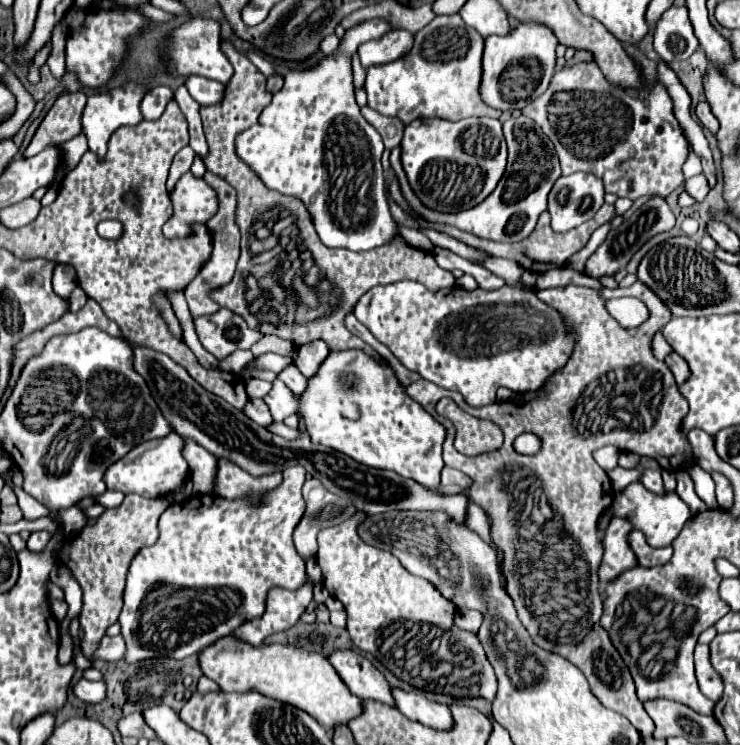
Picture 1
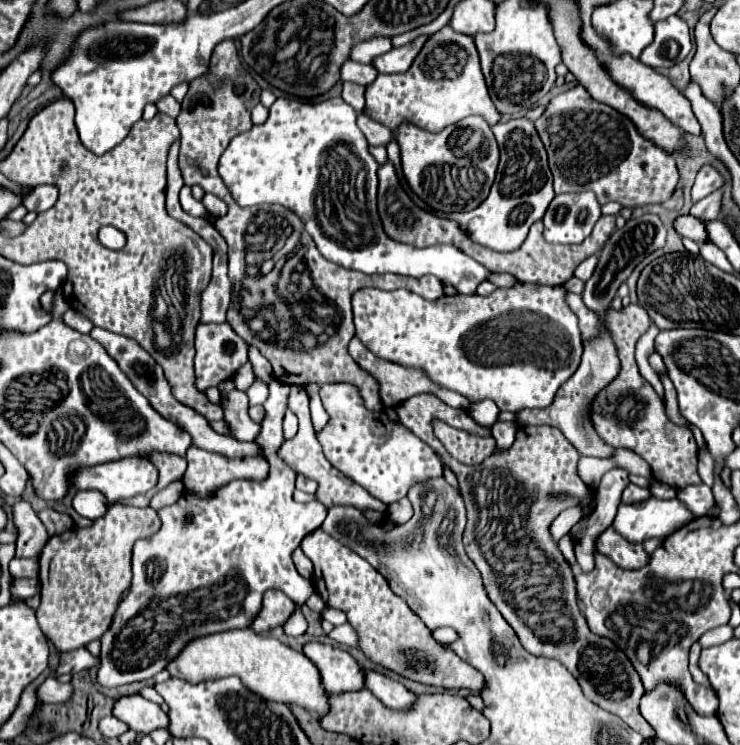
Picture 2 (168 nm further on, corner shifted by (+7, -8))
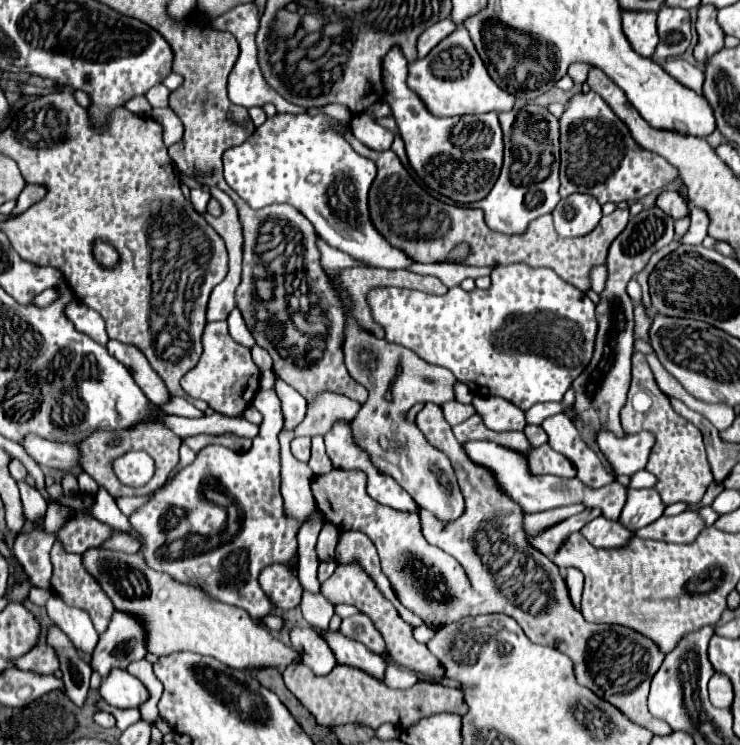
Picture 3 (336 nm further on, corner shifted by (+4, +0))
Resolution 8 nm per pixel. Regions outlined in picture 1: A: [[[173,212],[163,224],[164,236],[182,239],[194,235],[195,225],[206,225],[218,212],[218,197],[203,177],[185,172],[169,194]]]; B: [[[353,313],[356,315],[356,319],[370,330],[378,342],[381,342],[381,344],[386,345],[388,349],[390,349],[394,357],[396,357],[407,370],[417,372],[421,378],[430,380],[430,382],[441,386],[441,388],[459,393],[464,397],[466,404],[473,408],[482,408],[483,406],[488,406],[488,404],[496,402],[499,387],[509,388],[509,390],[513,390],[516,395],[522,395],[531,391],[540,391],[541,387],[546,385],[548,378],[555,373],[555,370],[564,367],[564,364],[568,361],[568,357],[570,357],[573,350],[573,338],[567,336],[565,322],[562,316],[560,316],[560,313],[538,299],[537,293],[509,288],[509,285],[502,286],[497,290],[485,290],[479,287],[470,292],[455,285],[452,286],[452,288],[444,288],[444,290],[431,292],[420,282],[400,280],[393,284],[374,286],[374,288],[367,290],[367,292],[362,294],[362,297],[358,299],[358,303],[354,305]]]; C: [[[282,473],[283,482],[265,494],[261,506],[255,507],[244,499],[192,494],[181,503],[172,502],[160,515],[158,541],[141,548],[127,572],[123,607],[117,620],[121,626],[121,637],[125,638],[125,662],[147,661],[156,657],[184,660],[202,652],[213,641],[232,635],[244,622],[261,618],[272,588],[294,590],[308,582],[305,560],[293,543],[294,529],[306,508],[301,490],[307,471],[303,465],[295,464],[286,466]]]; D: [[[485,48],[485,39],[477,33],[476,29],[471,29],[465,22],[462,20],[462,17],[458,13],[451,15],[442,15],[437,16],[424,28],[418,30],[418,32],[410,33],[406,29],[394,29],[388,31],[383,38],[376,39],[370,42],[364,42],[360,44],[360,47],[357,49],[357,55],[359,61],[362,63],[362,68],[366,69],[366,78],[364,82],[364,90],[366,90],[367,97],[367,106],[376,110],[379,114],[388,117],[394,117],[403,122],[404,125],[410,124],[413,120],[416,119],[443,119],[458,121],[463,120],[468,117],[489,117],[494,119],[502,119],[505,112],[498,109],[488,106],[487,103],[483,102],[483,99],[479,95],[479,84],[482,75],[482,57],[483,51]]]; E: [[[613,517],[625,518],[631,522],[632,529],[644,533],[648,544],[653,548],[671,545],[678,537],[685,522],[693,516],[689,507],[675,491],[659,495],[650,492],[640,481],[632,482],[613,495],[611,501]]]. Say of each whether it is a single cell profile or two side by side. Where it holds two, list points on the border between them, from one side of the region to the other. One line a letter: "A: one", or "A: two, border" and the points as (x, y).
A: one
B: one
C: one
D: two, border (413, 33), (411, 47), (400, 57), (386, 63), (371, 65), (366, 69)
E: one

